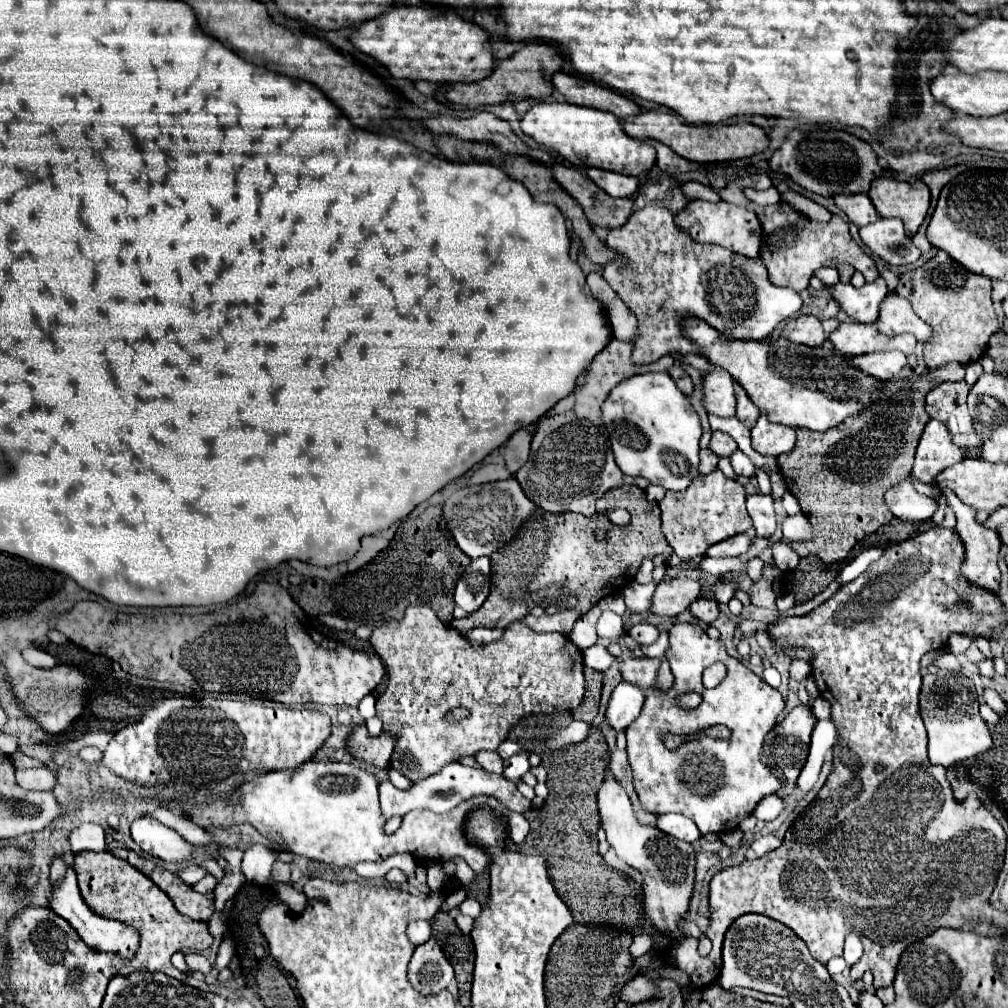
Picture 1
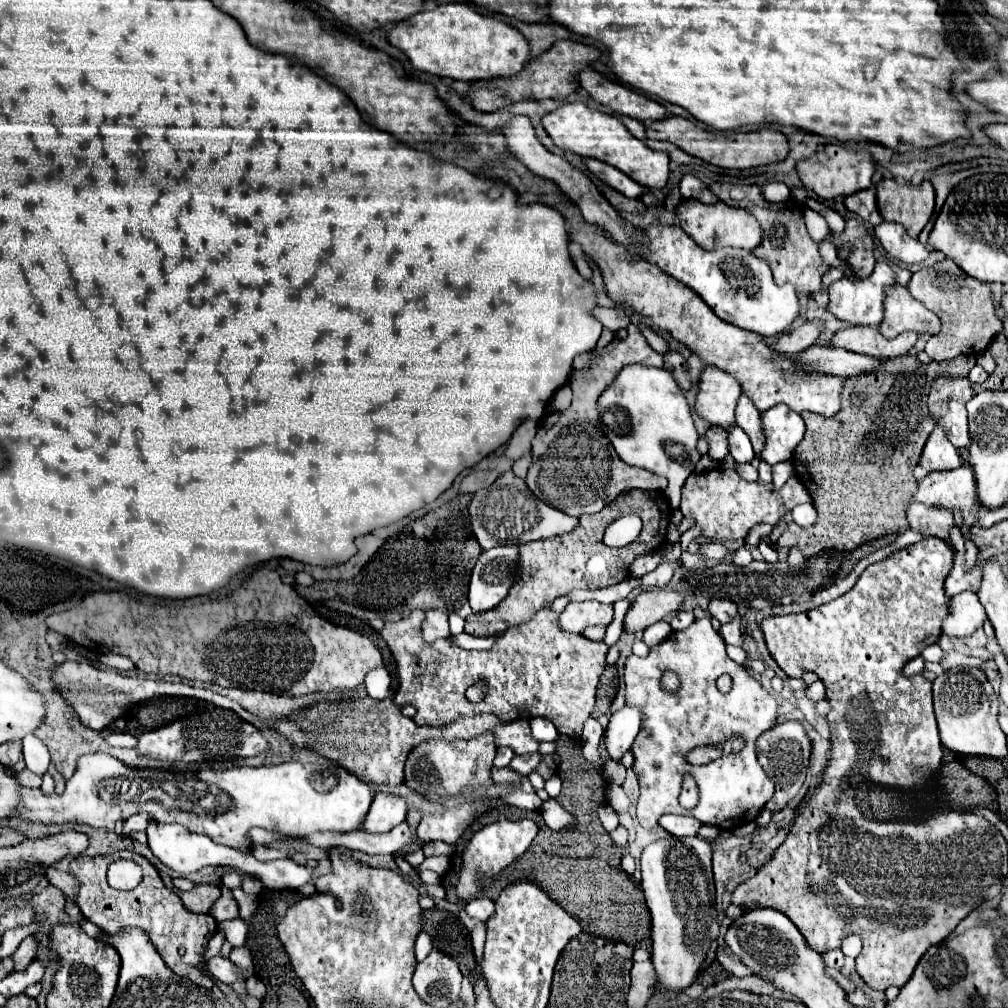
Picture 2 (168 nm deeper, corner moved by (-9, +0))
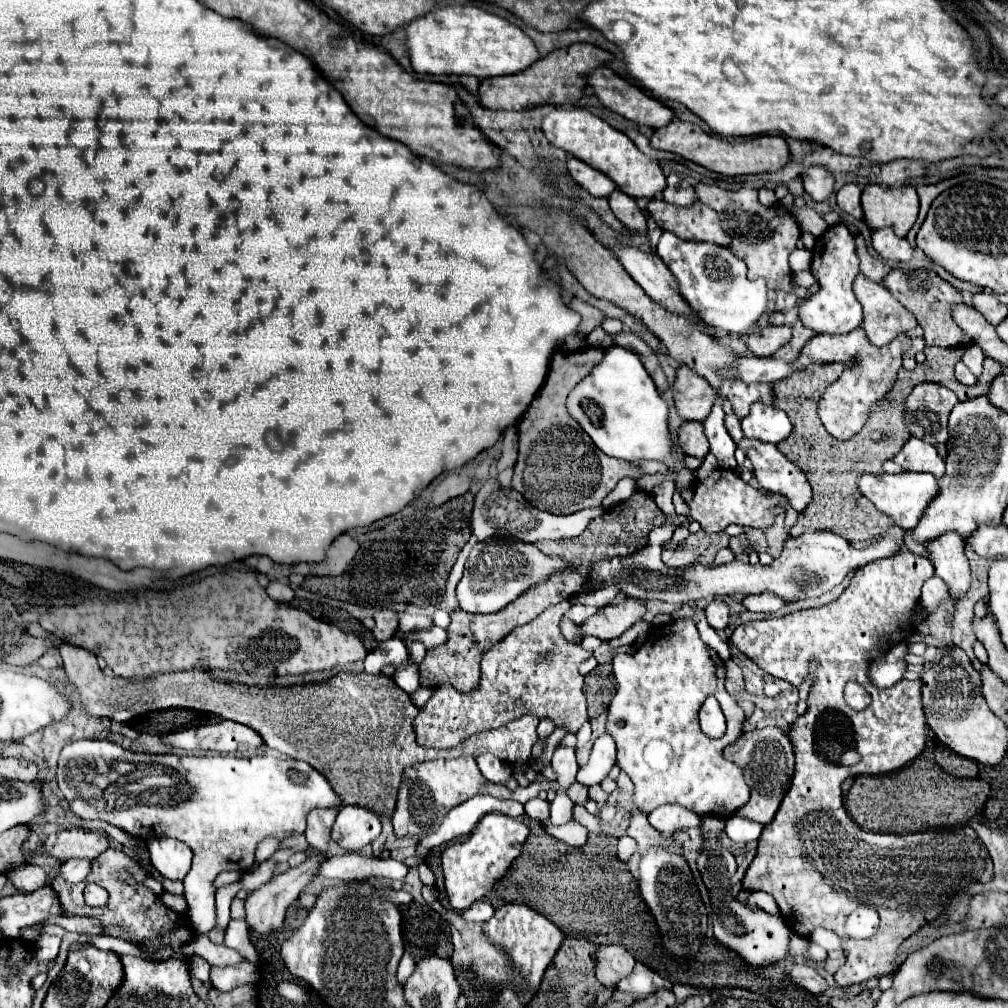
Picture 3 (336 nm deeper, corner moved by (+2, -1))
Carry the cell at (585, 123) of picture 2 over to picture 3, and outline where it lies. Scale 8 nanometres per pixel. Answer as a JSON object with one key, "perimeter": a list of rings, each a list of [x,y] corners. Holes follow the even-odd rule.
{"perimeter":[[[555,108],[543,120],[543,132],[553,146],[609,176],[617,188],[621,188],[631,198],[653,198],[657,192],[665,190],[665,176],[659,164],[645,156],[623,132],[611,128],[607,122],[583,108]]]}

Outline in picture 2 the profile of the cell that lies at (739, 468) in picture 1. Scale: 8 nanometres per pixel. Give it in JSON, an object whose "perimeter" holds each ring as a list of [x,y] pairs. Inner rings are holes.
{"perimeter":[[[732,427],[728,431],[728,443],[730,443],[730,455],[736,459],[736,463],[750,463],[754,459],[752,443],[740,427]]]}

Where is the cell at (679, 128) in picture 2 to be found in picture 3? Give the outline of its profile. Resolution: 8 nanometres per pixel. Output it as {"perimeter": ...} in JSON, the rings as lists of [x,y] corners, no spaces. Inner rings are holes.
{"perimeter":[[[673,120],[667,126],[655,130],[655,134],[651,136],[651,146],[657,150],[667,150],[667,152],[679,154],[699,166],[705,166],[707,170],[713,170],[713,172],[719,172],[725,176],[777,172],[791,160],[791,152],[789,152],[789,146],[783,136],[761,136],[761,138],[757,136],[757,138],[749,138],[749,140],[731,142],[727,138],[703,132],[703,128],[697,124],[681,122],[681,120]]]}

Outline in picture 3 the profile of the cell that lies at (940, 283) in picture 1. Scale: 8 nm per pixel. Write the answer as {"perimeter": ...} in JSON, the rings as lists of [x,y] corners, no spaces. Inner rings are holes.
{"perimeter":[[[895,268],[883,278],[883,286],[917,318],[919,326],[923,328],[925,346],[939,346],[939,348],[953,348],[953,346],[969,346],[971,338],[957,328],[957,324],[951,318],[949,308],[955,302],[963,302],[961,294],[945,280],[941,280],[935,272],[929,270],[901,270]]]}

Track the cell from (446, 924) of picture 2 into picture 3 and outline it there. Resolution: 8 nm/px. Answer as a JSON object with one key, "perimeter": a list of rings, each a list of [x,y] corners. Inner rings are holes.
{"perimeter":[[[411,902],[401,906],[403,918],[403,944],[415,960],[425,956],[451,958],[453,944],[447,920],[441,918],[431,906]]]}

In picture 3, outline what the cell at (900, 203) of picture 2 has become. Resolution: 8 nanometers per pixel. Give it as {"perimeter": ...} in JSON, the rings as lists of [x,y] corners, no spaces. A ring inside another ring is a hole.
{"perimeter":[[[869,184],[861,196],[865,224],[873,230],[891,226],[897,236],[905,236],[917,220],[919,198],[913,186],[883,188]]]}

